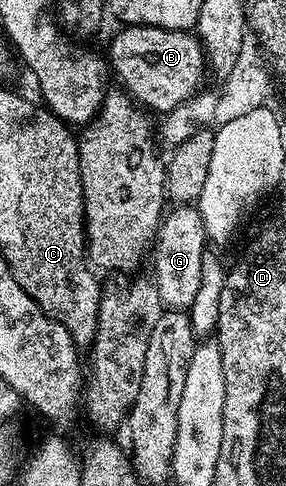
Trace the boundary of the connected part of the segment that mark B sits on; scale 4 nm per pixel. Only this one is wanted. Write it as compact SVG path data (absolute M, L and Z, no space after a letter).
M127 25L119 28L119 33L110 41L108 65L118 76L117 84L125 89L141 108L147 111L155 109L158 115L171 113L180 103L203 88L202 80L208 77L206 55L202 51L202 42L193 32L184 29L161 29L151 25Z

